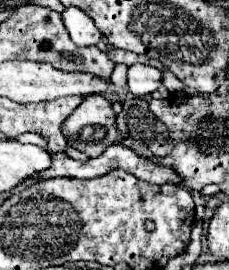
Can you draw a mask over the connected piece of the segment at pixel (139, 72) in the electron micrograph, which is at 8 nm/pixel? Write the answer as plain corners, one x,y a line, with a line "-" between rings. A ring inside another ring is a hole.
135,63
127,71
127,89
135,97
143,97
153,93
161,85
161,71
149,65

